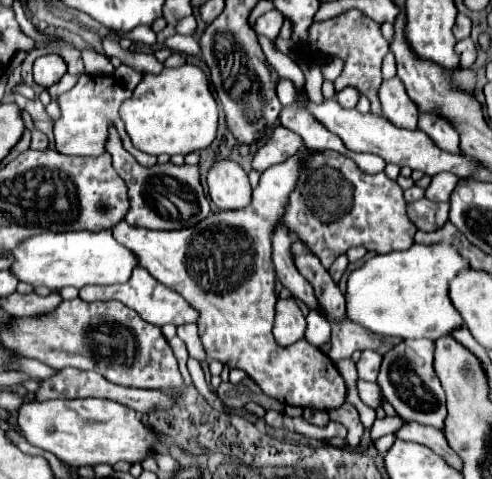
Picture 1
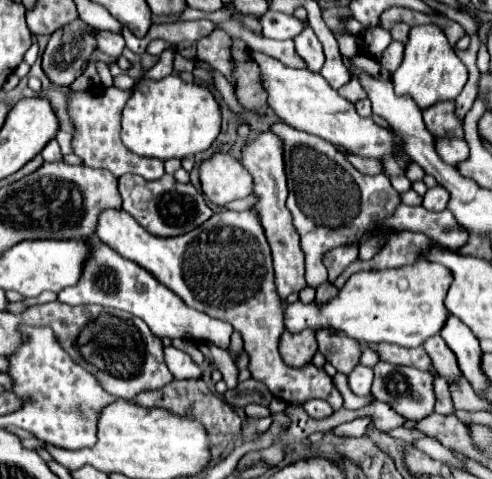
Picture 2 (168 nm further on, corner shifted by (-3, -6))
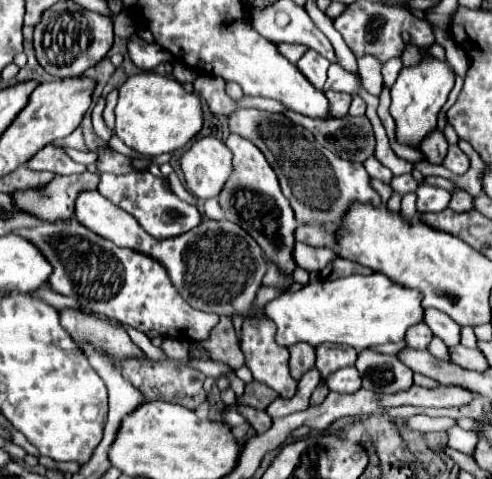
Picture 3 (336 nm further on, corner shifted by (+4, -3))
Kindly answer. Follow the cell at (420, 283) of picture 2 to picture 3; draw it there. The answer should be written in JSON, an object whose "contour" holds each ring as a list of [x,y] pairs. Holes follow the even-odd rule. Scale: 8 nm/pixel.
{"contour":[[[381,273],[307,283],[299,291],[285,291],[269,301],[263,313],[277,325],[275,341],[283,347],[295,343],[309,343],[311,347],[333,343],[349,345],[357,351],[389,341],[403,341],[405,331],[423,319],[421,293],[401,287]]]}

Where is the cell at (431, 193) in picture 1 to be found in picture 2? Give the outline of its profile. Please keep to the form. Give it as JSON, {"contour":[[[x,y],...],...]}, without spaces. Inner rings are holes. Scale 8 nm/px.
{"contour":[[[434,186],[430,188],[426,194],[424,194],[424,208],[426,210],[432,210],[432,212],[442,212],[446,206],[448,206],[448,190],[446,188],[440,188],[440,186]]]}

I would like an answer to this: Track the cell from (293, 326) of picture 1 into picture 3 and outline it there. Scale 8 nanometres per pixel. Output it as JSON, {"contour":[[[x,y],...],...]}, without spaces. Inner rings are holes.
{"contour":[[[297,343],[297,345],[289,347],[289,353],[291,353],[291,359],[289,359],[291,377],[299,381],[303,373],[307,373],[309,369],[315,367],[315,349],[311,345]]]}

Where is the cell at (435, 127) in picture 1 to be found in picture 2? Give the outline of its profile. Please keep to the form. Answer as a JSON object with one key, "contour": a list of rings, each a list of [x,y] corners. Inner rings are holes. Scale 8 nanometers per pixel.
{"contour":[[[446,138],[444,140],[436,140],[436,152],[440,154],[440,158],[446,164],[458,164],[462,160],[468,158],[468,144],[458,140],[458,138]]]}

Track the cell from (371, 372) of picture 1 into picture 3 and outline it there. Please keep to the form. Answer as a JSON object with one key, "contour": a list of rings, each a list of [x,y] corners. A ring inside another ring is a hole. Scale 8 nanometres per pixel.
{"contour":[[[345,367],[327,377],[327,387],[337,393],[355,393],[361,389],[361,377],[355,367]]]}

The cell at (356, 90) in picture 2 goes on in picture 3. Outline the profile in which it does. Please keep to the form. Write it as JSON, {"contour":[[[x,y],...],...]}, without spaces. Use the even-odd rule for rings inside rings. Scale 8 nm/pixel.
{"contour":[[[325,91],[325,97],[329,101],[329,113],[333,117],[345,117],[351,105],[351,95],[349,93],[335,93],[335,91]]]}

